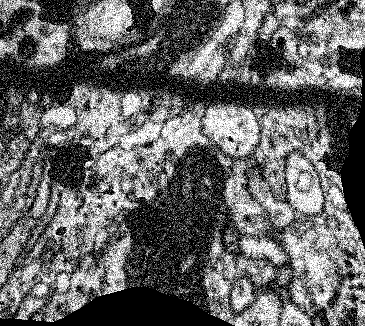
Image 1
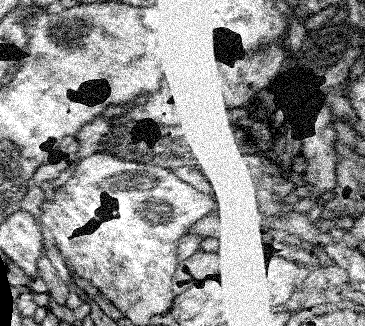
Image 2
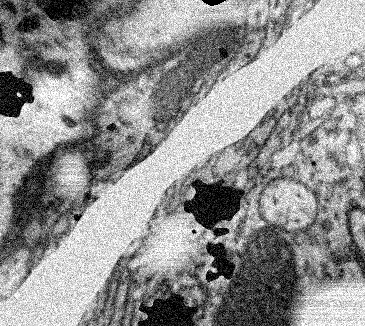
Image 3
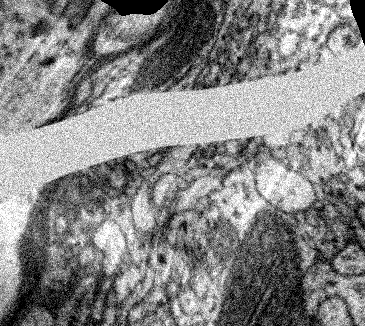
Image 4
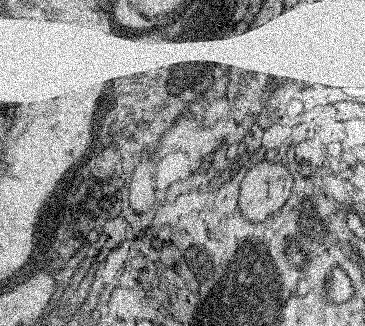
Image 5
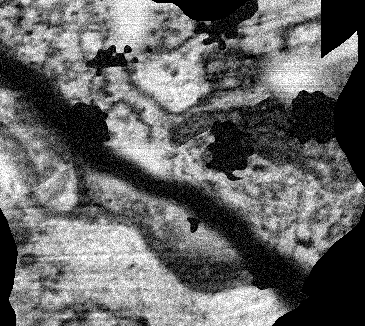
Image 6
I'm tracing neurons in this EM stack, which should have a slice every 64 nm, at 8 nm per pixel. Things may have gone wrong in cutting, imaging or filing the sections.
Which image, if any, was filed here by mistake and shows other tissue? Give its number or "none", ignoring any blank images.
2

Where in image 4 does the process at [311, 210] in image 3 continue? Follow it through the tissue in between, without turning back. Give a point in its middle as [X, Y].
[286, 190]

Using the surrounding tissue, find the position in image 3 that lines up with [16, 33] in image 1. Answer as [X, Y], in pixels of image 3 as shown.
[23, 49]

